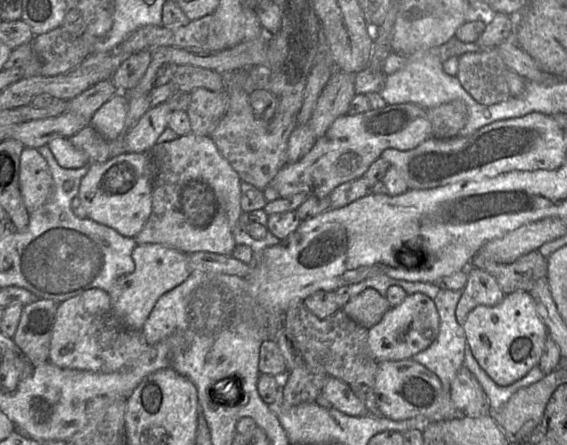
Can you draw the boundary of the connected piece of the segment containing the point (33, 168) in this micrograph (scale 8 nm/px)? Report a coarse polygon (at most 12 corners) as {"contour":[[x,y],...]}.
{"contour":[[36,148],[21,153],[19,187],[30,214],[51,196],[49,166]]}

